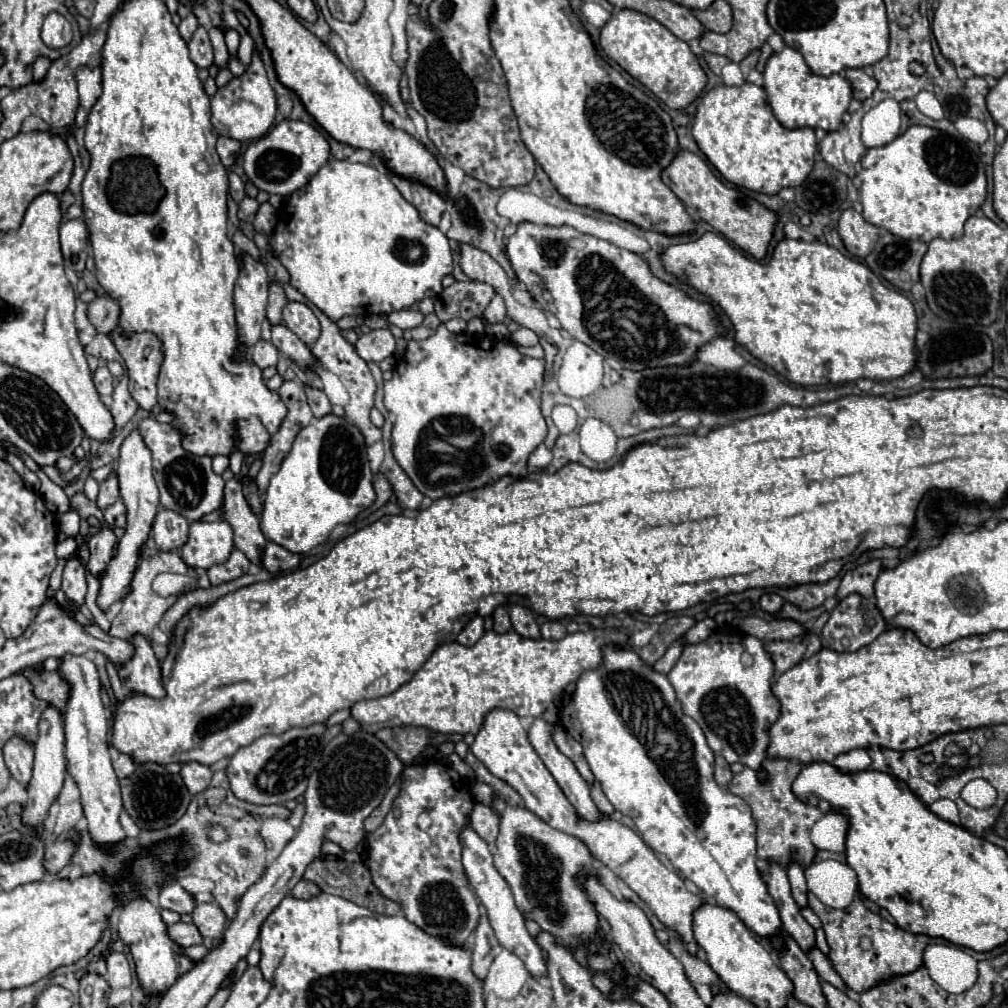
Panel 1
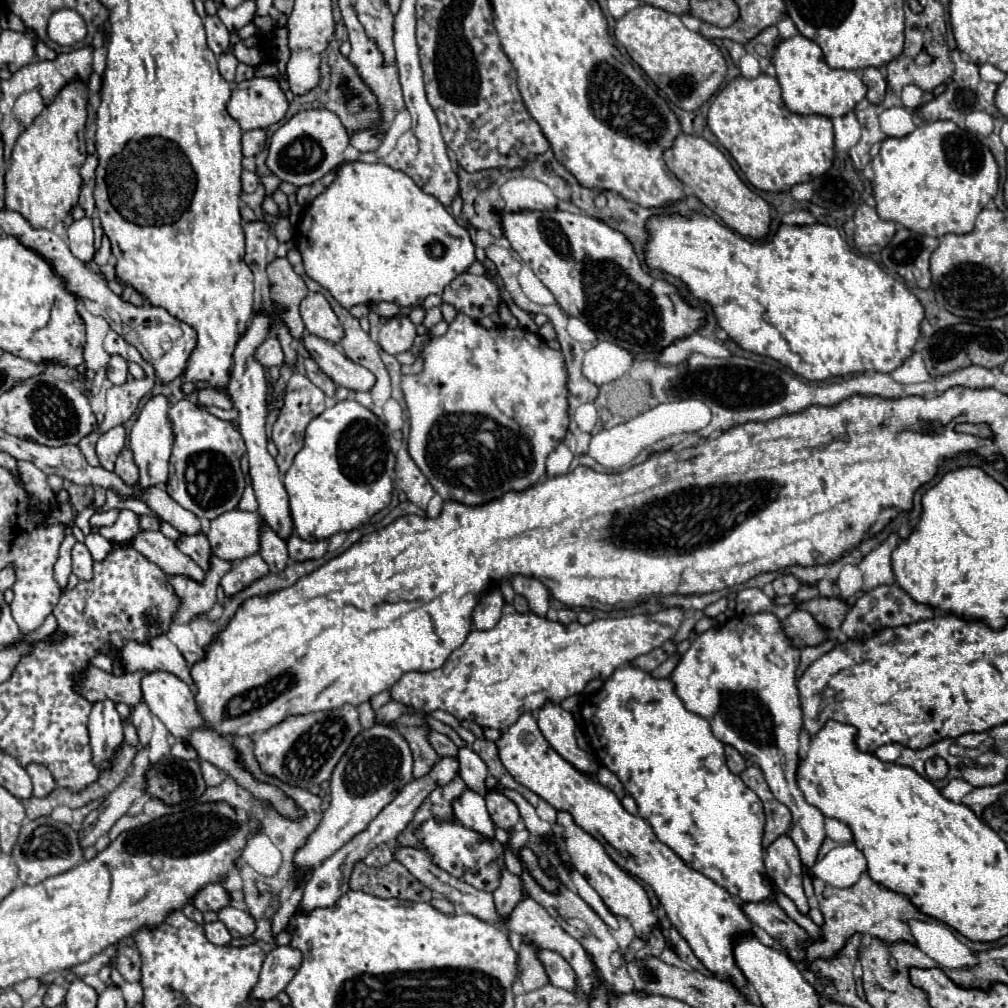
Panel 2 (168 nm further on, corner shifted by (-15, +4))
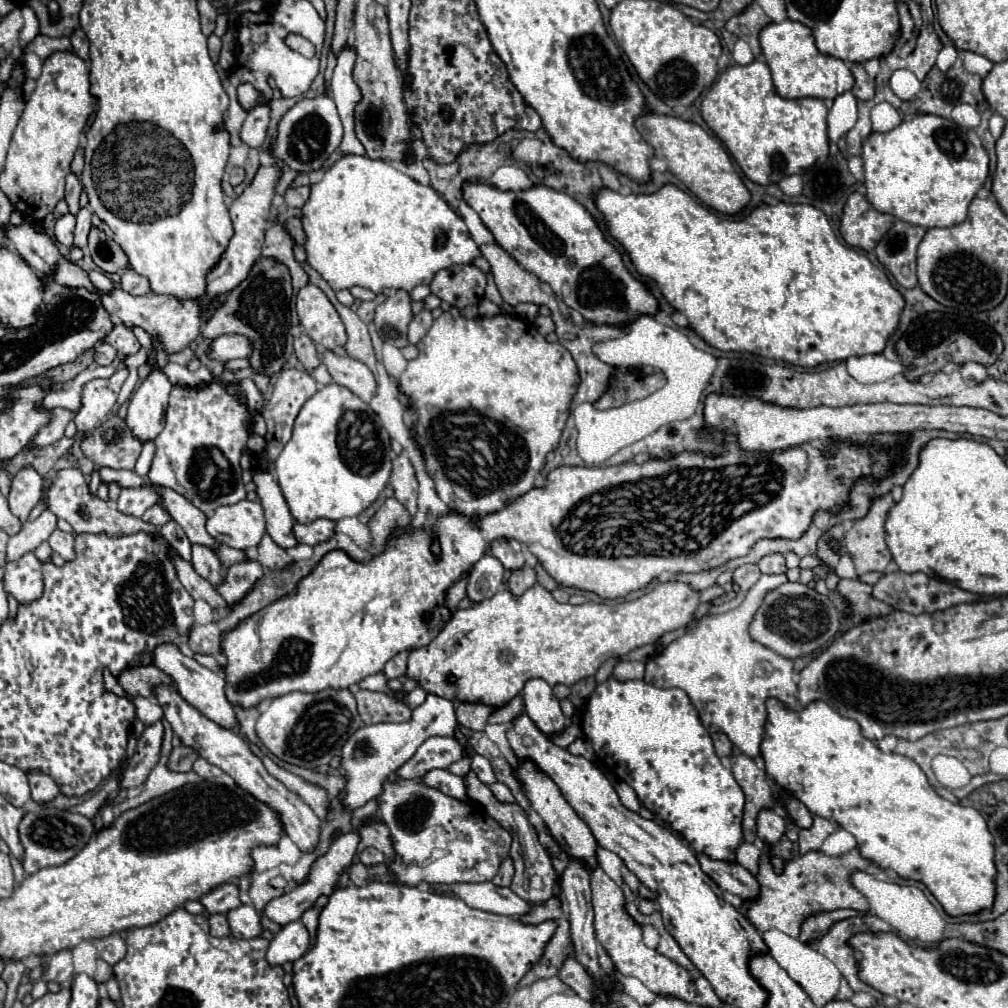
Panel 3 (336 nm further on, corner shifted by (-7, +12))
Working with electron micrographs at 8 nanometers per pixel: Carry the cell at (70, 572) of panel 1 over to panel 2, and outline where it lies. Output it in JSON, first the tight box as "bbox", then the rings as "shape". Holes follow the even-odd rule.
{"bbox":[72,543,92,581],"shape":[[[78,543],[72,547],[72,573],[78,575],[78,579],[84,579],[84,581],[90,581],[92,579],[92,555],[90,551],[86,549],[84,543]]]}

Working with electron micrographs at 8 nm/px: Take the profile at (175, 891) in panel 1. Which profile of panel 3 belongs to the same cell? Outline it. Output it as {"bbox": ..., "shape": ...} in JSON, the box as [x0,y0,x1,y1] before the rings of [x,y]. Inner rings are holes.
{"bbox":[200,883,240,913],"shape":[[[222,883],[216,889],[208,891],[200,897],[200,903],[208,909],[208,913],[228,913],[240,905],[238,887],[232,883]]]}

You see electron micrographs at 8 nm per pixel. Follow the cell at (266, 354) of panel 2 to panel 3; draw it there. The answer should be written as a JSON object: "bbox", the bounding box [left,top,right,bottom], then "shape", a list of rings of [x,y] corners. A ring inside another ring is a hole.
{"bbox":[210,335,254,361],"shape":[[[222,335],[214,339],[210,357],[218,361],[230,361],[230,359],[240,359],[240,357],[250,357],[254,351],[252,339],[244,335]]]}

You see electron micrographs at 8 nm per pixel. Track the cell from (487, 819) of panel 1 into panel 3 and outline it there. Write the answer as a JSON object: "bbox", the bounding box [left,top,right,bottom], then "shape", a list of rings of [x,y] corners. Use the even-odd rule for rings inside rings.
{"bbox":[488,781,514,803],"shape":[[[496,781],[496,783],[488,785],[488,787],[490,787],[490,791],[494,793],[494,797],[496,797],[500,803],[514,803],[514,797],[512,797],[512,793],[510,793],[510,789],[508,789],[506,785],[500,785],[500,783]]]}

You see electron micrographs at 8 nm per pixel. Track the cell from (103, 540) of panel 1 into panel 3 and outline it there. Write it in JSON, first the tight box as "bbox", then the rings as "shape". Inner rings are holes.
{"bbox":[118,487,160,517],"shape":[[[140,487],[140,489],[122,489],[118,497],[118,511],[132,517],[142,517],[146,509],[158,503],[160,497],[156,495],[154,487]]]}

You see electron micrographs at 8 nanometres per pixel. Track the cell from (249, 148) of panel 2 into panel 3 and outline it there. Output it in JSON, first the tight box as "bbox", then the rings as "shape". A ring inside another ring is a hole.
{"bbox":[240,105,270,147],"shape":[[[258,105],[256,109],[252,109],[242,125],[242,131],[240,131],[242,143],[246,143],[248,147],[260,147],[266,137],[268,121],[270,121],[270,107],[268,105]]]}

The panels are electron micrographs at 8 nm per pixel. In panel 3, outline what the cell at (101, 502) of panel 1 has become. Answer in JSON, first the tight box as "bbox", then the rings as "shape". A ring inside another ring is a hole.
{"bbox":[82,417,142,469],"shape":[[[108,417],[86,437],[82,451],[96,463],[96,467],[134,469],[142,443],[132,437],[130,429],[120,417]]]}

